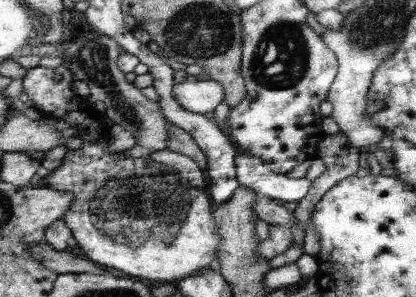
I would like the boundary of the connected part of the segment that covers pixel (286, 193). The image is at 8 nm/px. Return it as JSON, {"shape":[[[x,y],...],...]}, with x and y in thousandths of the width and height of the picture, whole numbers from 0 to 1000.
{"shape":[[[567,508],[567,599],[579,626],[601,630],[618,660],[642,660],[690,684],[721,677],[738,657],[748,606],[695,599],[690,586],[656,586],[625,532],[591,508]]]}

